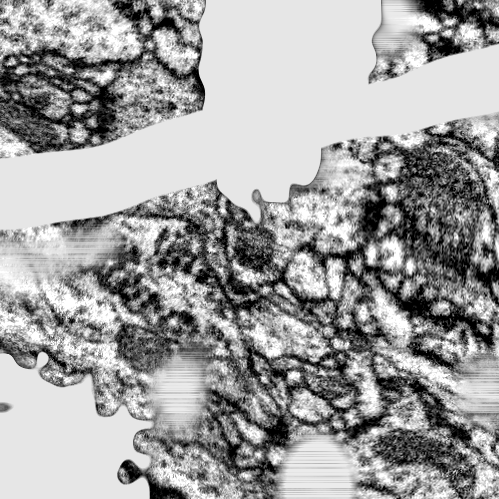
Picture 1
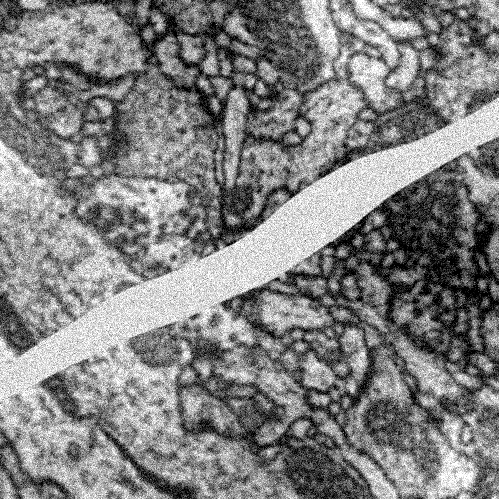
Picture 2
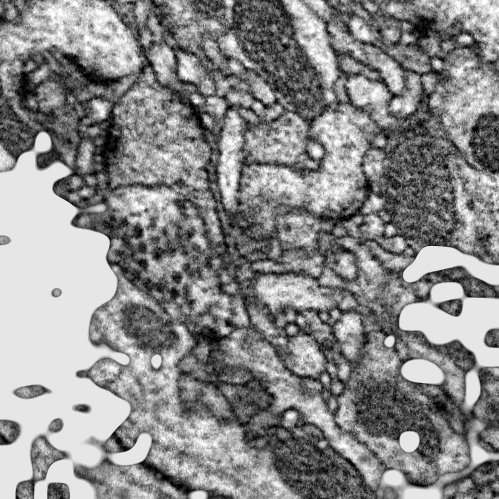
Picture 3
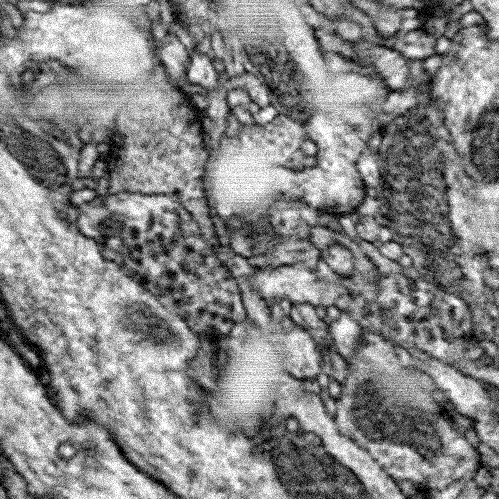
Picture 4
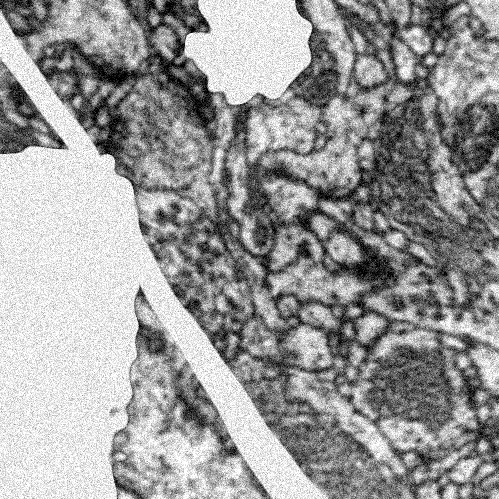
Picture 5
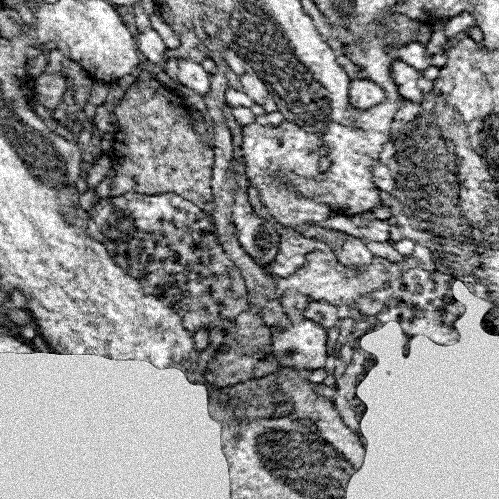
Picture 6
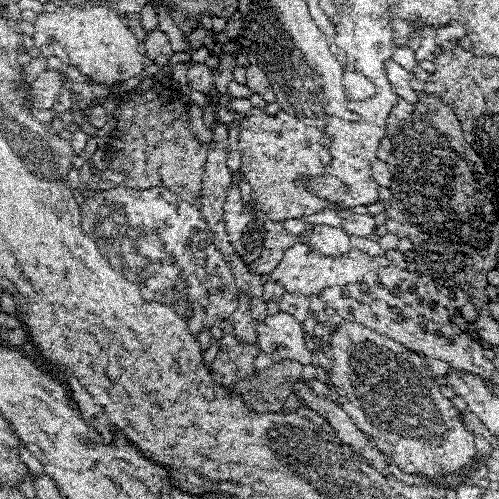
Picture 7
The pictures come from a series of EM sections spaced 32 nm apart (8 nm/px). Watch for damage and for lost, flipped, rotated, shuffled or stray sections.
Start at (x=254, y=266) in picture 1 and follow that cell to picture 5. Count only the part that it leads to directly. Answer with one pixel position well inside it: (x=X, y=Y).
(x=336, y=170)

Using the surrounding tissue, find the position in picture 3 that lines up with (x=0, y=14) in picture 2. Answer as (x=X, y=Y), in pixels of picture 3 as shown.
(x=1, y=3)

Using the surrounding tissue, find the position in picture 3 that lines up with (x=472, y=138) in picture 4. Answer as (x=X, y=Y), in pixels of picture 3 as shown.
(x=471, y=137)

